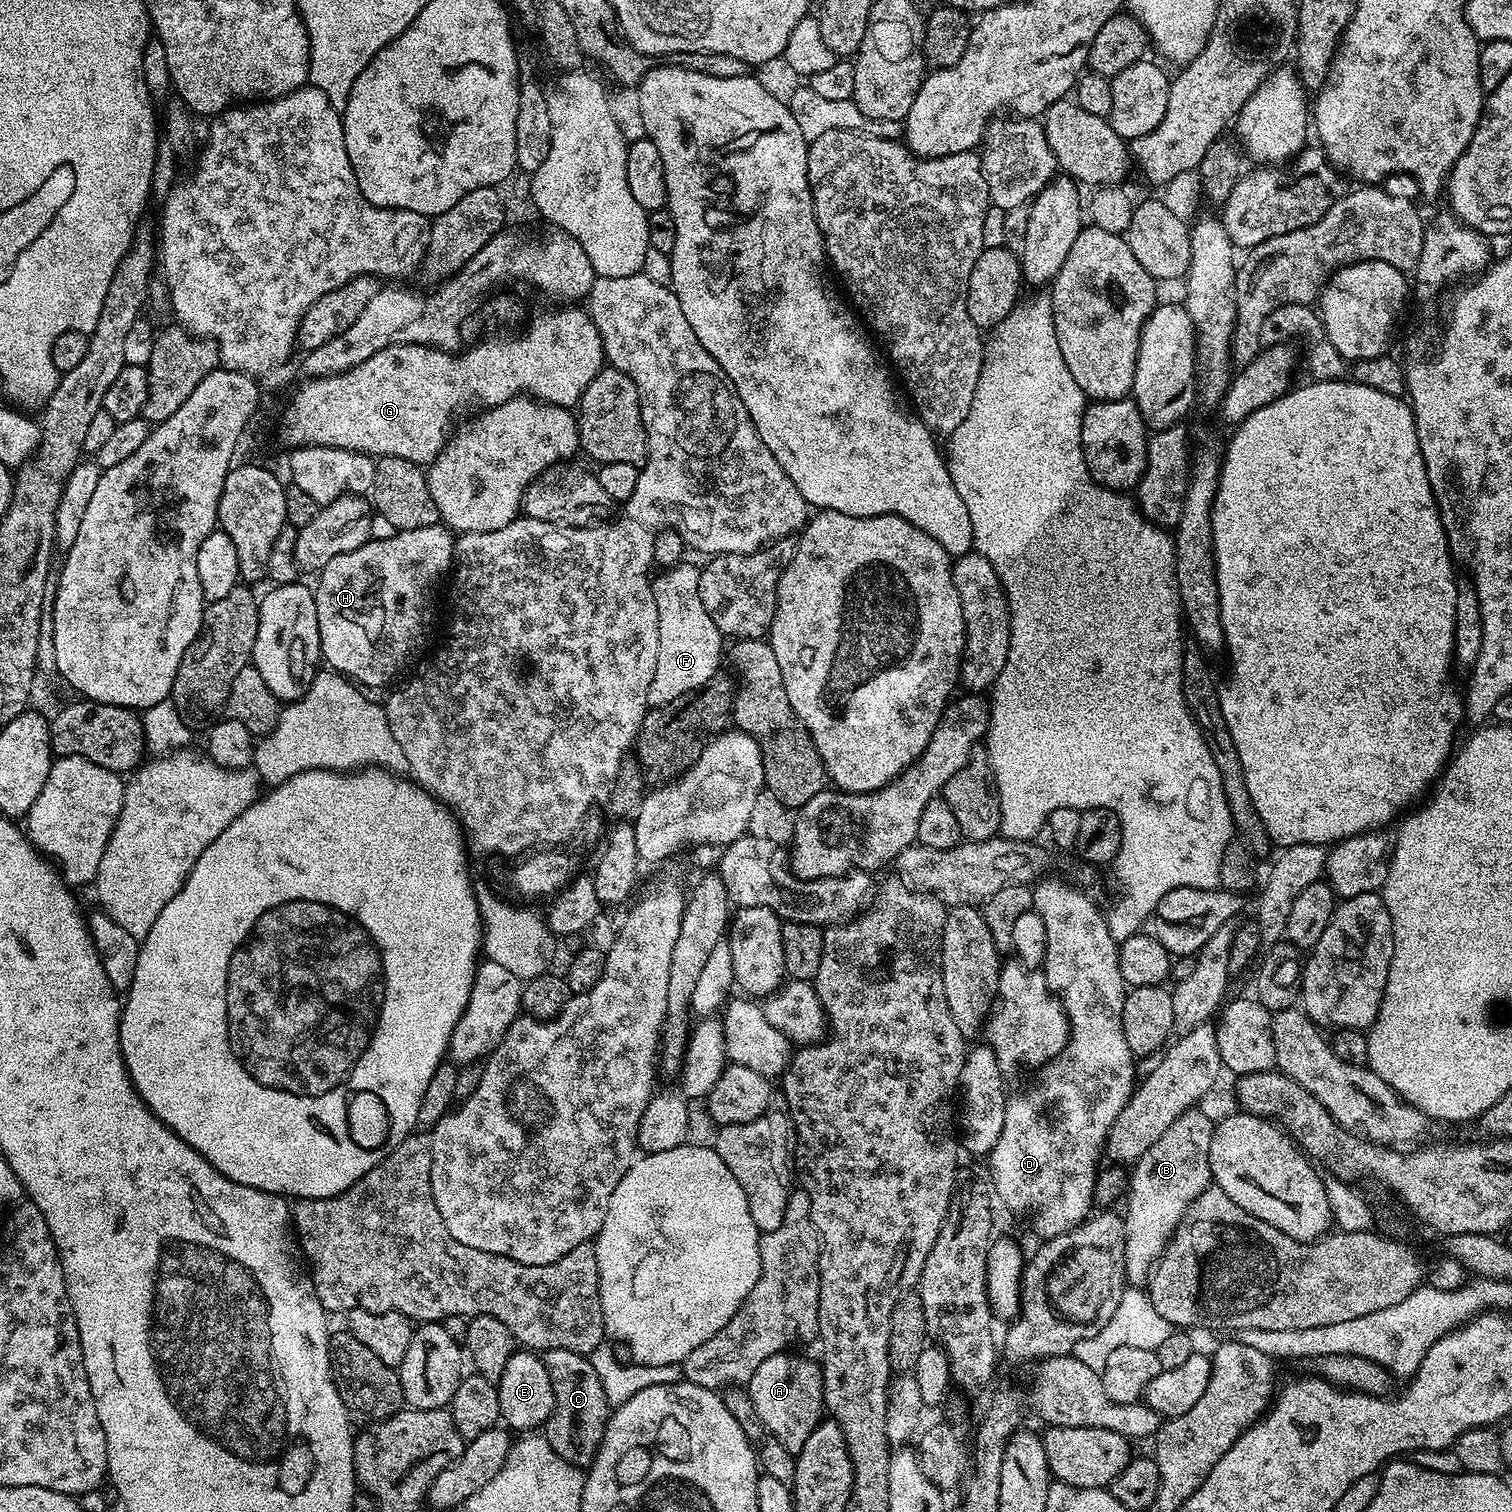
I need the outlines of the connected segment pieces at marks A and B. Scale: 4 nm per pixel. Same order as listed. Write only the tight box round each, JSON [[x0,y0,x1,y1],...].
[[746,1351,825,1454],[1123,1110,1214,1286]]

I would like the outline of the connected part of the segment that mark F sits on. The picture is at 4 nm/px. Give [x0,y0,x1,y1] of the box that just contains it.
[648,562,722,706]

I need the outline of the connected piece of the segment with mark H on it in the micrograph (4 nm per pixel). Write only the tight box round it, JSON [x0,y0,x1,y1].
[314,524,454,686]

